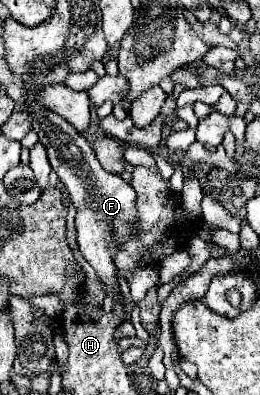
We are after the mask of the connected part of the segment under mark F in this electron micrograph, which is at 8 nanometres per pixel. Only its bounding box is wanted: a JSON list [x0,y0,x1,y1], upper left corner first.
[17,99,139,307]

